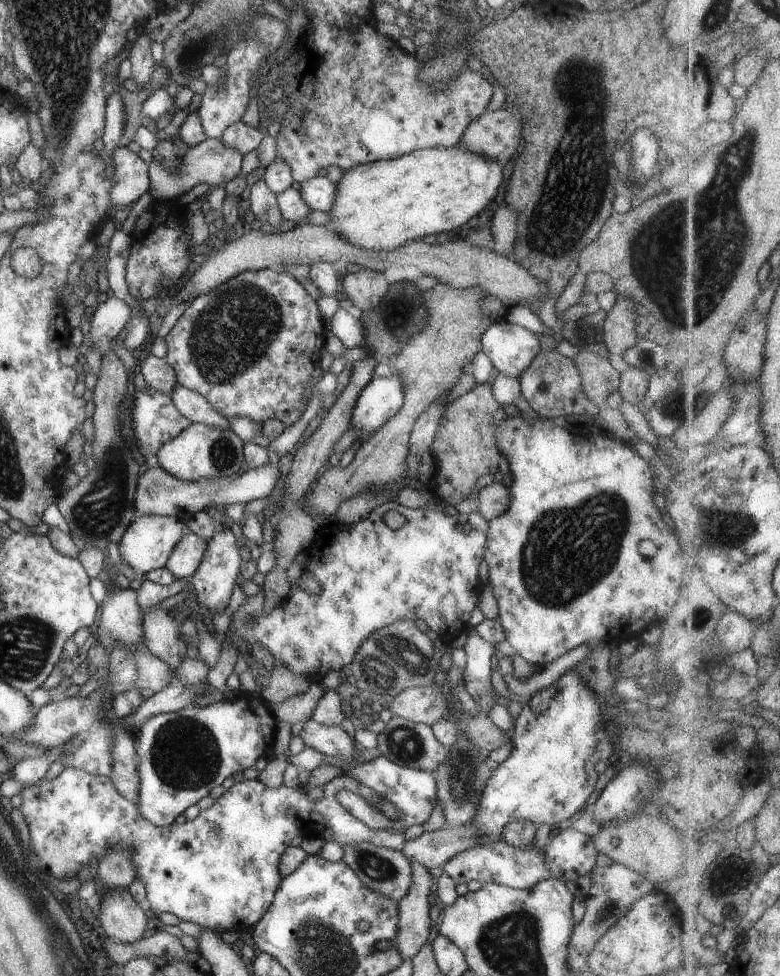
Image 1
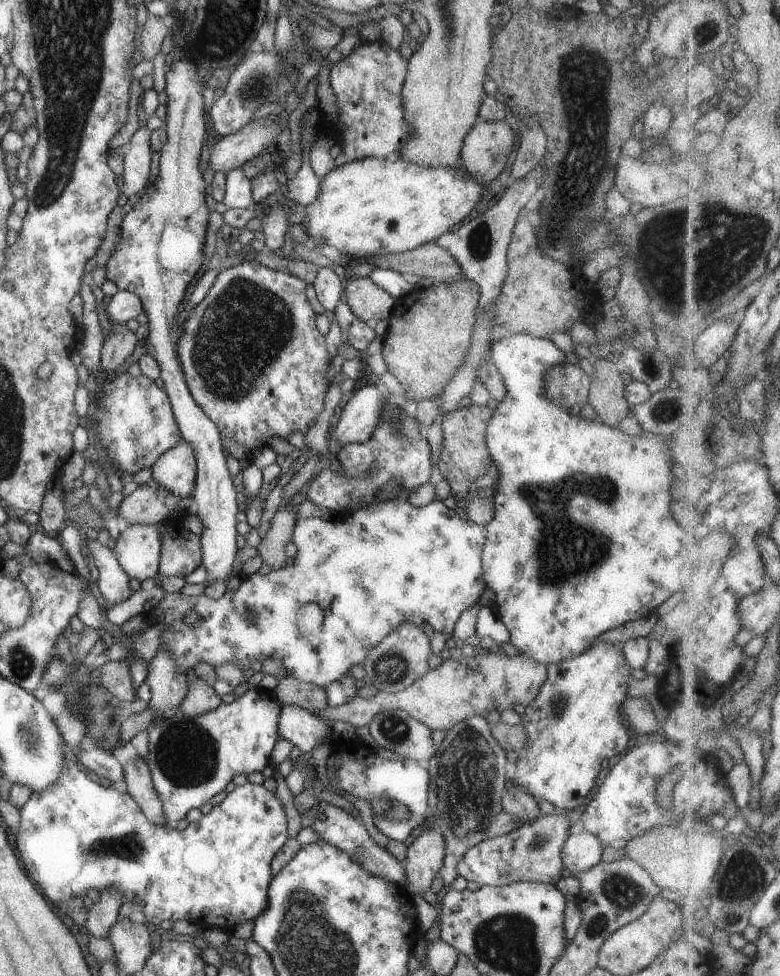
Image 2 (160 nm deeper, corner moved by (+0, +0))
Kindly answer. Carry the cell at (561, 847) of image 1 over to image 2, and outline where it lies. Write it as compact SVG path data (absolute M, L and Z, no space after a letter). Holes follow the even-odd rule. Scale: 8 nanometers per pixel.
M587 831L570 834L560 850L566 874L583 872L598 863L605 844Z

